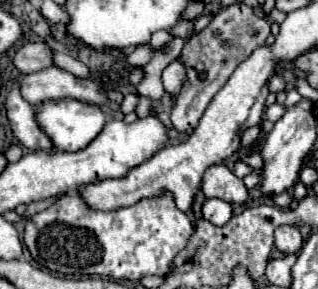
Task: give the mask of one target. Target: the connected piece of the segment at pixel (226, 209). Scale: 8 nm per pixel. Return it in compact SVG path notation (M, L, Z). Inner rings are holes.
M207 198L201 206L201 214L205 220L209 220L211 224L215 226L223 226L231 214L233 214L233 208L229 202L221 200L221 198Z

